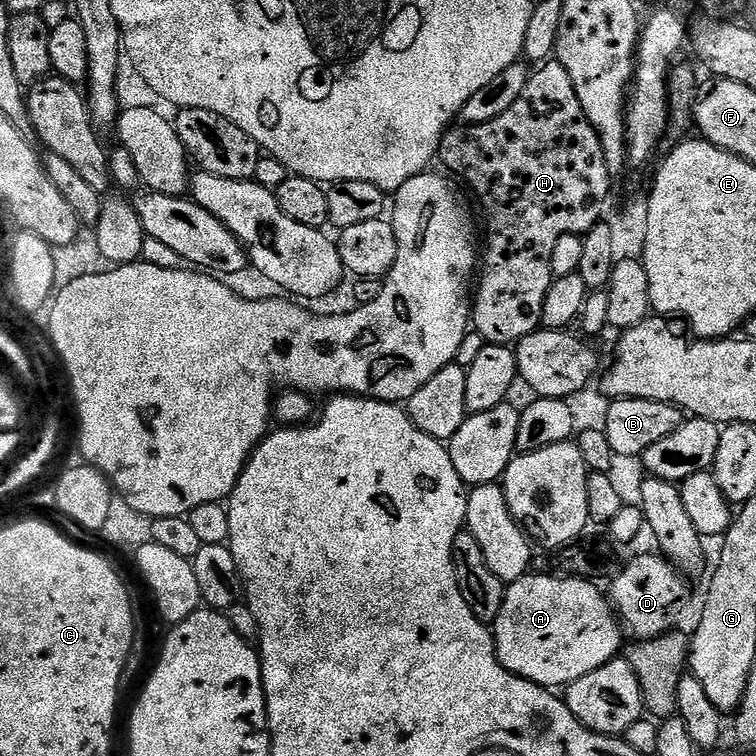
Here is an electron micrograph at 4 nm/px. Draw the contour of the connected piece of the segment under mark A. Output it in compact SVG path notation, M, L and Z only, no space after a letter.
M529 574L513 584L507 585L502 610L498 610L498 618L494 625L496 638L496 657L508 672L529 680L549 690L564 690L568 685L578 682L578 678L586 678L594 670L606 666L617 659L625 647L625 633L610 603L588 578L571 574L564 576L535 576Z

